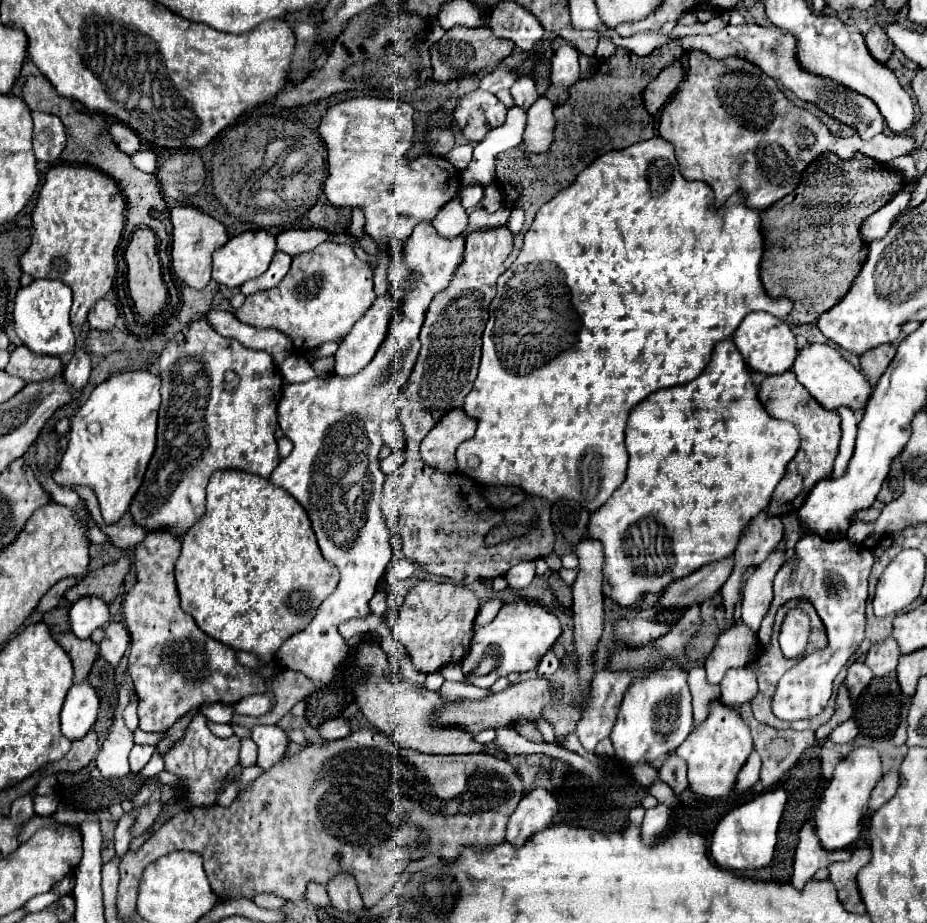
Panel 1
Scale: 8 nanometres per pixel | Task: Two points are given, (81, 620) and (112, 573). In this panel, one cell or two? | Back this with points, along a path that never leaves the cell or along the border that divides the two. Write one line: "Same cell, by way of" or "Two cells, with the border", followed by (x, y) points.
Two cells, with the border (71, 604), (75, 604), (78, 600), (81, 600), (85, 597), (97, 596), (98, 598), (101, 598), (104, 602), (106, 602), (106, 604), (109, 605)

